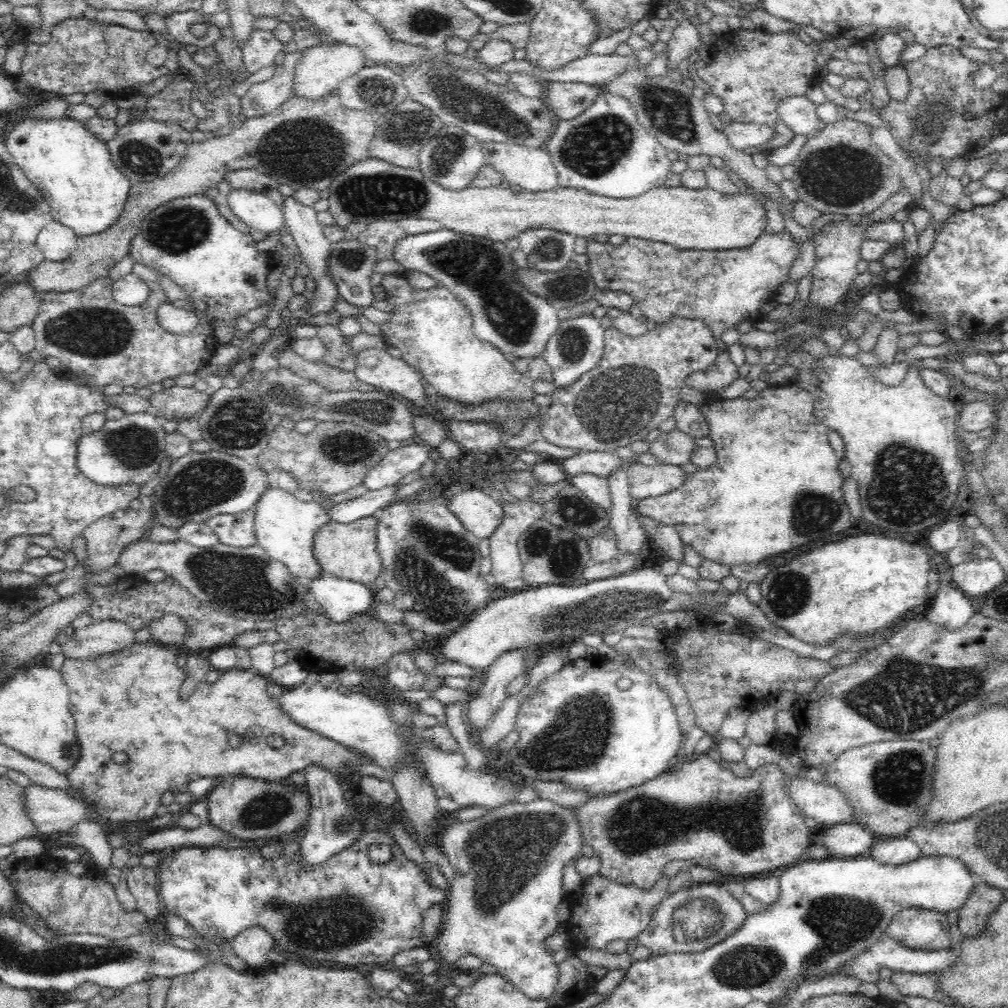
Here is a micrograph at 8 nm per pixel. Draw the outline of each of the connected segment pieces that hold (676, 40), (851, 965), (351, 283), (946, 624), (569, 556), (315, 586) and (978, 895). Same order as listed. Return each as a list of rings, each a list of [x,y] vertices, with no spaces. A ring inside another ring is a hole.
[[[683,18],[677,20],[672,31],[672,37],[667,42],[668,68],[678,68],[678,64],[696,52],[700,44],[697,22],[695,19]]]
[[[887,934],[880,936],[879,940],[870,946],[866,952],[862,952],[860,956],[850,960],[842,969],[834,974],[843,972],[844,974],[853,974],[858,978],[861,978],[864,982],[873,982],[878,984],[882,979],[878,975],[878,968],[886,967],[890,970],[899,970],[900,972],[910,973],[933,973],[941,971],[946,967],[956,966],[960,960],[960,953],[958,950],[943,949],[943,950],[916,950],[901,943],[895,942],[893,938],[890,938]]]
[[[349,235],[330,244],[326,265],[338,295],[354,306],[370,306],[373,301],[370,276],[379,260],[377,248]]]
[[[940,579],[940,587],[935,600],[928,605],[923,618],[944,629],[960,630],[974,614],[971,600],[954,584]]]
[[[544,517],[534,521],[522,534],[517,544],[521,561],[523,562],[523,579],[526,584],[565,584],[576,586],[587,582],[582,578],[582,570],[592,563],[589,553],[589,541],[579,534],[554,526]],[[564,562],[564,572],[560,572]]]
[[[321,571],[316,578],[310,578],[308,594],[320,602],[324,612],[336,623],[350,621],[355,614],[362,612],[375,614],[372,590],[361,582]]]
[[[979,881],[974,894],[959,908],[959,930],[963,938],[977,937],[987,927],[990,915],[1004,902],[1002,890]]]

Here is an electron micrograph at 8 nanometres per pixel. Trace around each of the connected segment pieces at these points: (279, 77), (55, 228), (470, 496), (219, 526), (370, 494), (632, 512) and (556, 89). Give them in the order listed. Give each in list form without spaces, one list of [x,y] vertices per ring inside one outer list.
[[[304,50],[285,53],[285,60],[276,66],[274,75],[265,82],[250,86],[241,97],[241,118],[252,118],[268,114],[293,95],[295,68]]]
[[[52,219],[37,236],[37,247],[44,253],[46,260],[65,260],[77,246],[79,236],[74,230]]]
[[[479,485],[456,493],[446,500],[446,507],[460,519],[468,532],[479,539],[488,539],[504,516],[502,505],[484,493]]]
[[[253,509],[238,514],[214,515],[207,520],[207,525],[218,535],[222,544],[236,548],[257,544]]]
[[[389,485],[379,490],[368,490],[366,493],[351,500],[336,503],[329,508],[329,517],[336,522],[354,522],[358,518],[372,516],[378,510],[396,502],[396,494],[400,486]]]
[[[621,467],[606,477],[606,480],[613,504],[609,510],[609,526],[614,529],[619,550],[637,556],[648,535],[638,523],[636,500],[630,492],[627,471]]]
[[[583,82],[545,83],[544,101],[558,117],[576,118],[598,96],[601,88]]]

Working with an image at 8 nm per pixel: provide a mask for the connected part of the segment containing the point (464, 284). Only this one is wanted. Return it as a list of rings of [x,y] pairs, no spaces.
[[[449,228],[402,236],[392,248],[392,258],[404,268],[422,271],[444,285],[473,316],[474,333],[503,352],[506,358],[534,359],[546,349],[561,319],[545,298],[532,294],[515,275],[518,266],[503,242],[460,234]]]

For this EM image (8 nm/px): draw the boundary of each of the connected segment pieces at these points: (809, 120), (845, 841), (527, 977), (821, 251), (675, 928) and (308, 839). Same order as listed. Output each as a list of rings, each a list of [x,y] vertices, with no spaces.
[[[806,95],[780,100],[777,113],[795,136],[811,136],[818,131],[821,118],[817,115],[817,105]]]
[[[855,822],[822,827],[824,847],[828,854],[846,858],[846,856],[866,855],[876,842],[876,835]]]
[[[537,798],[529,802],[510,802],[506,806],[496,808],[488,811],[481,818],[476,818],[468,822],[455,822],[450,824],[446,828],[444,835],[438,837],[438,845],[440,850],[448,856],[450,865],[454,867],[456,871],[456,878],[452,882],[452,886],[448,888],[449,895],[447,896],[447,902],[444,905],[444,922],[442,923],[441,931],[436,938],[434,948],[435,955],[438,958],[438,962],[444,965],[454,966],[457,961],[465,955],[478,956],[485,963],[494,965],[498,973],[502,975],[508,982],[511,982],[518,990],[521,990],[528,998],[534,998],[536,1000],[542,1000],[542,998],[548,998],[553,994],[555,986],[558,982],[559,966],[555,964],[552,953],[545,950],[543,943],[544,938],[550,936],[556,928],[561,924],[556,917],[556,908],[562,900],[565,900],[562,893],[562,870],[564,864],[568,864],[571,861],[576,860],[582,855],[582,847],[585,845],[584,839],[582,839],[582,825],[578,821],[578,815],[575,810],[570,807],[564,807],[548,800],[546,798]]]
[[[901,182],[898,192],[886,198],[882,206],[872,210],[870,214],[860,214],[856,220],[848,216],[845,220],[832,220],[827,222],[815,238],[816,264],[814,265],[811,276],[812,286],[809,295],[809,305],[817,307],[819,310],[827,308],[833,309],[843,305],[842,297],[849,292],[858,274],[856,263],[861,259],[860,245],[868,238],[865,238],[865,230],[878,221],[894,219],[894,214],[898,210],[910,209],[913,207],[912,195],[909,188]]]
[[[717,881],[709,884],[690,883],[659,902],[651,914],[650,924],[637,940],[654,956],[703,952],[738,930],[746,916],[740,900],[733,898],[723,884]]]
[[[310,762],[302,772],[305,774],[305,791],[309,793],[312,808],[310,808],[306,834],[299,840],[301,862],[310,865],[324,864],[334,854],[350,847],[364,832],[363,818],[355,808],[348,806],[342,793],[340,779],[334,772],[324,768],[321,764]]]

